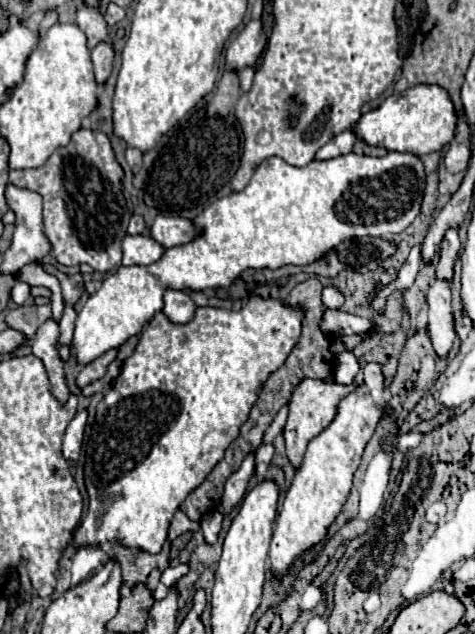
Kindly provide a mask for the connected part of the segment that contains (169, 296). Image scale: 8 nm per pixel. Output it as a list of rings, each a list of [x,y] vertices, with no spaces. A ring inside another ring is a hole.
[[[167,289],[165,291],[165,307],[163,313],[173,321],[173,323],[189,323],[195,315],[195,301],[185,293],[185,291],[175,291]]]

